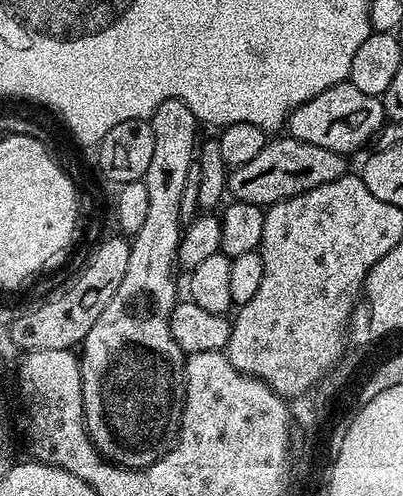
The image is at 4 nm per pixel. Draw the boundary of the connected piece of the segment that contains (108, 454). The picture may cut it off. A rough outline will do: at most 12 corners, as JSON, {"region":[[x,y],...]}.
{"region":[[160,103],[148,215],[80,346],[86,430],[146,469],[174,446],[180,199],[200,122]]}

